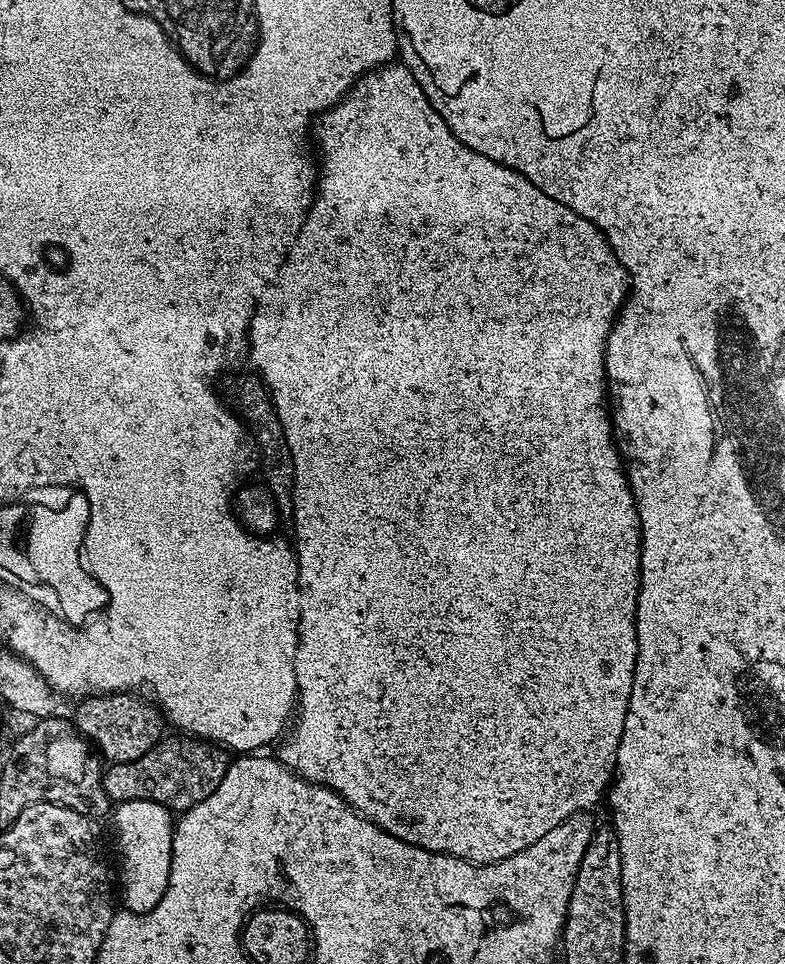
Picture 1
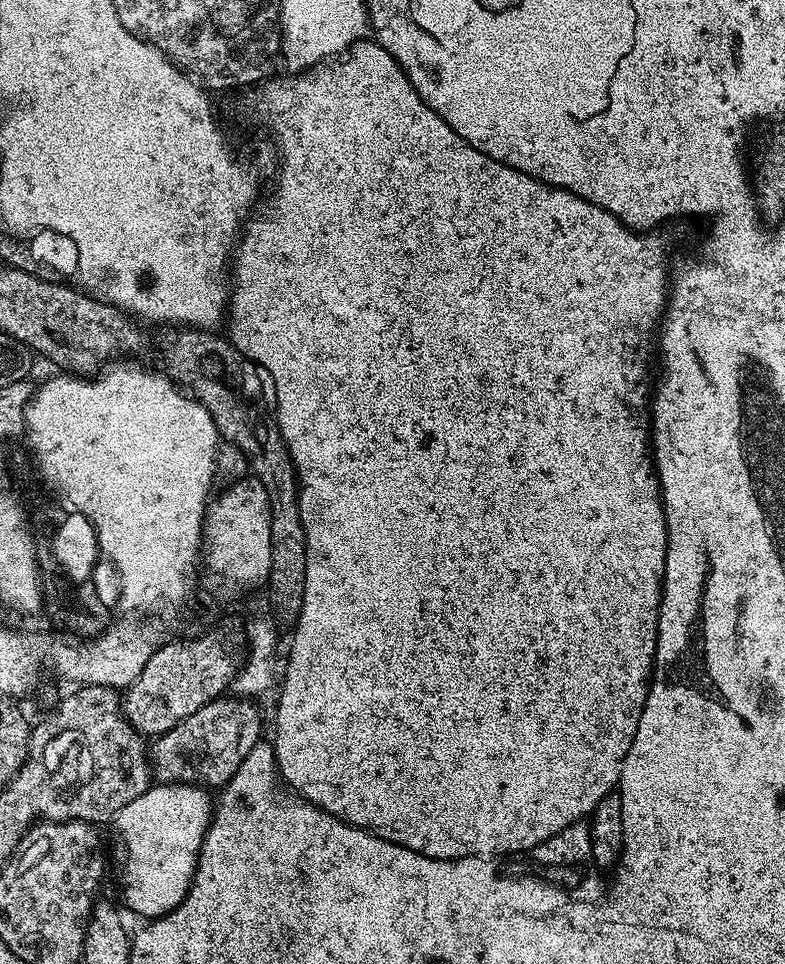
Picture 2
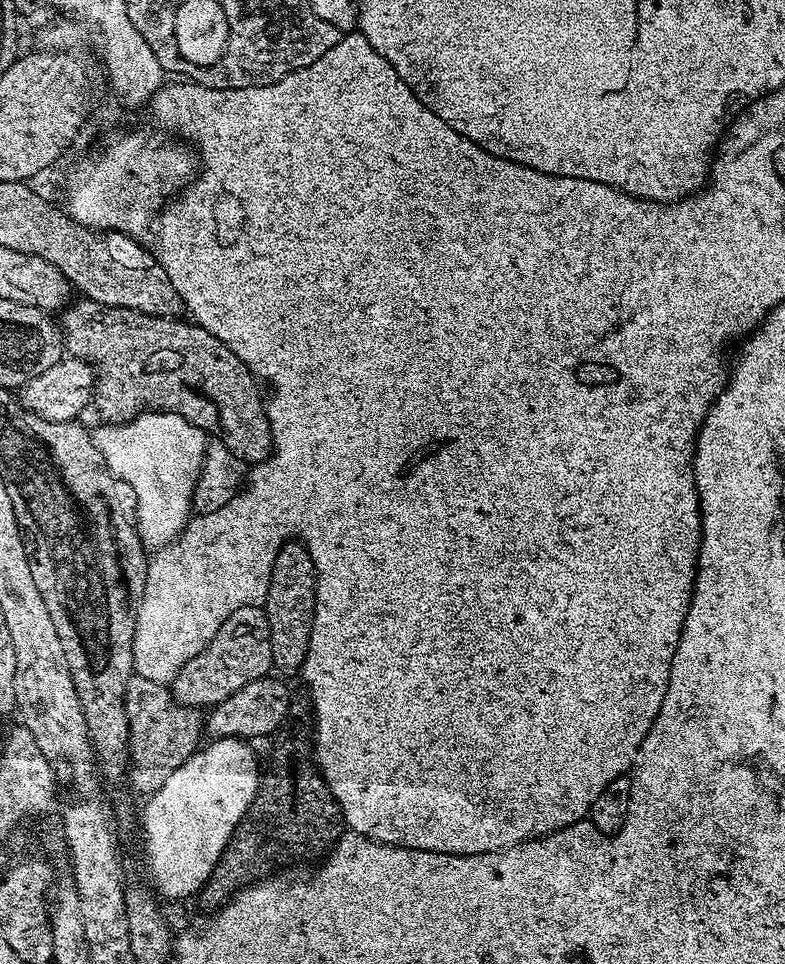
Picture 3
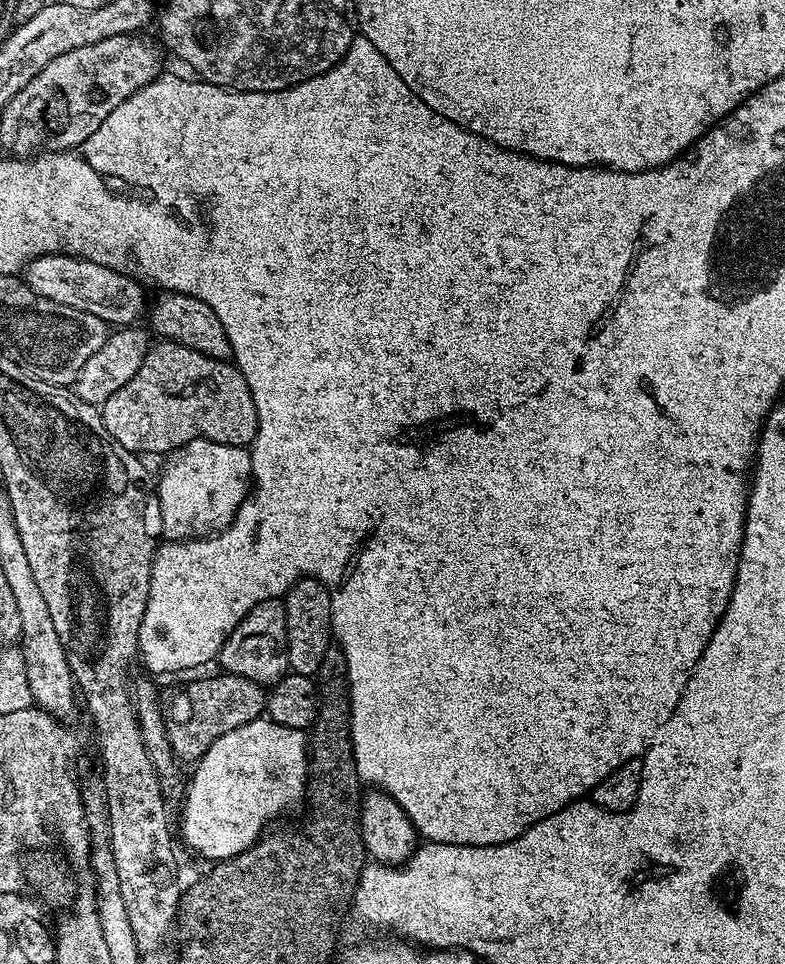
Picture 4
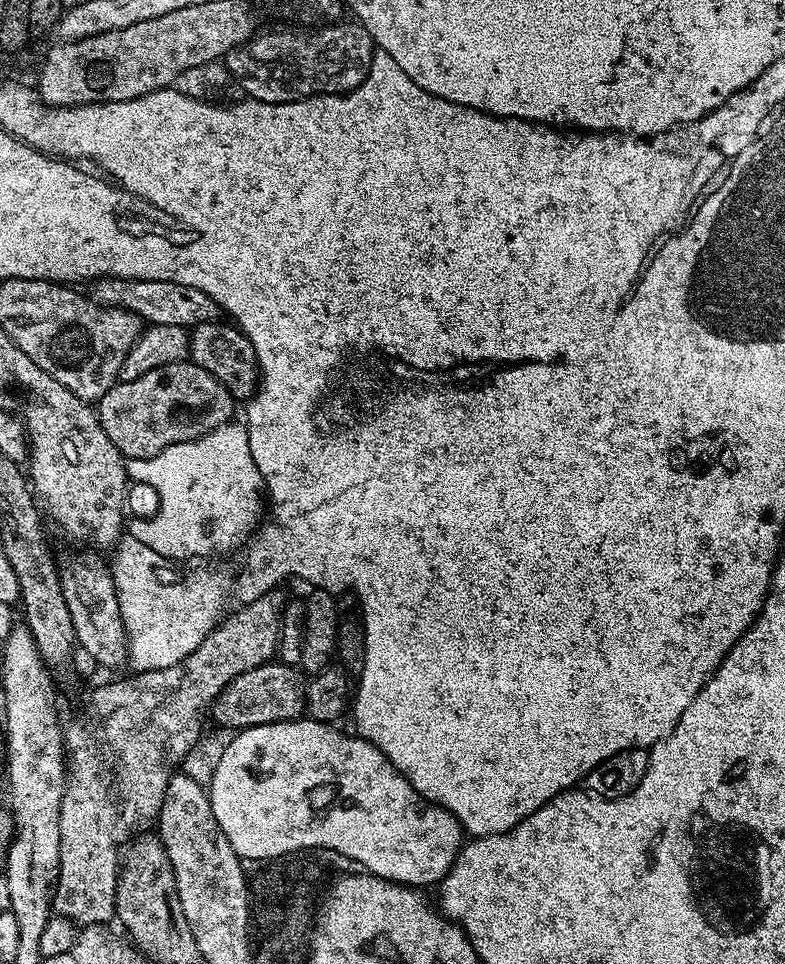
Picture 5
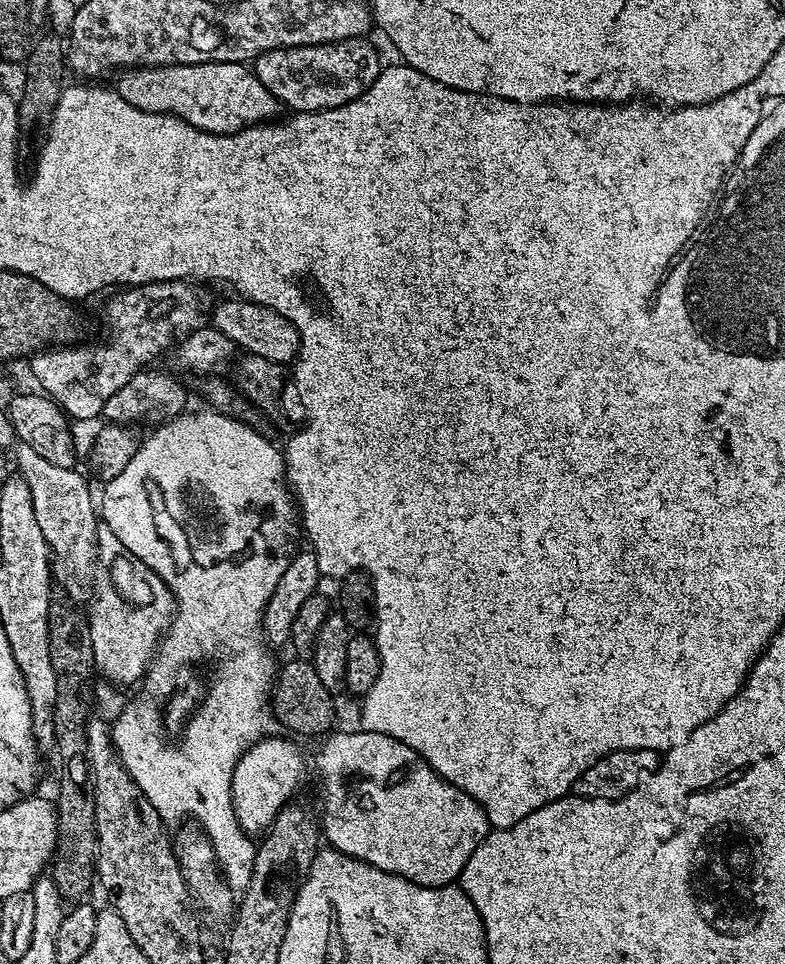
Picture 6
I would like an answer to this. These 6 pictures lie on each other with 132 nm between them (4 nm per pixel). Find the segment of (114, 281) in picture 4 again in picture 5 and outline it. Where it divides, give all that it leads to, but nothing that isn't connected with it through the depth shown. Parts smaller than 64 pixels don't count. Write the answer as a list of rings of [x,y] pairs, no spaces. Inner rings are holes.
[[[105,276],[91,285],[91,299],[106,308],[122,308],[133,312],[149,325],[176,324],[188,330],[197,324],[217,319],[218,305],[201,288],[180,284],[177,280],[135,280],[122,276]]]

